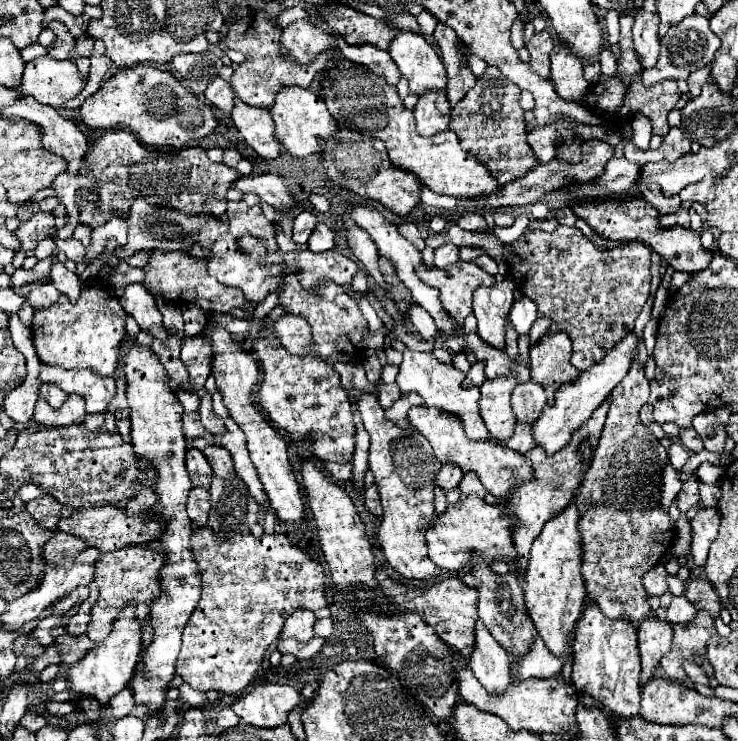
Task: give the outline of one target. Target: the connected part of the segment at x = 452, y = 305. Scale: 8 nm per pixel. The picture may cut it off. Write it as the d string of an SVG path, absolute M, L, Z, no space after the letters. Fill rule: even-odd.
M454 262L448 268L432 268L428 270L424 264L416 268L416 276L440 290L440 302L448 316L452 316L456 322L464 322L466 316L472 314L472 296L476 286L492 286L494 276L486 274L476 264L466 262Z

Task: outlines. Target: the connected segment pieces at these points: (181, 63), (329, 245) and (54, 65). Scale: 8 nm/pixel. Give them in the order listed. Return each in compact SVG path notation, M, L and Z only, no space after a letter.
M202 52L202 54L178 54L170 60L170 66L174 70L176 80L180 80L188 92L198 96L206 90L212 78L218 78L218 72L224 64L216 54Z
M320 222L320 224L314 228L314 232L312 232L310 240L308 240L308 248L310 248L312 252L328 252L328 250L334 248L332 230L330 230L324 222Z
M44 56L26 64L18 90L20 94L34 96L40 104L60 108L68 100L76 98L84 86L86 78L80 76L72 60L54 60L52 56Z

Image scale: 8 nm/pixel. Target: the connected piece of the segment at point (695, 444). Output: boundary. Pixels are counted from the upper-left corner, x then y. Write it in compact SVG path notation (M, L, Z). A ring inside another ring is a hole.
M692 426L690 428L680 428L680 442L684 444L684 448L688 452L700 452L702 450L702 440Z

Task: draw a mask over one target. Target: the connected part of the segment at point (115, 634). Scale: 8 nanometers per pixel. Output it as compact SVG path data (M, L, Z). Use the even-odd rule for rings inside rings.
M128 604L118 614L118 618L114 620L112 632L108 634L108 638L98 642L98 644L92 644L88 654L68 670L70 690L76 692L76 694L94 696L100 704L108 704L114 694L118 694L120 690L124 690L128 686L128 678L134 672L140 650L142 650L140 622L138 622L138 618L134 614L134 604Z

